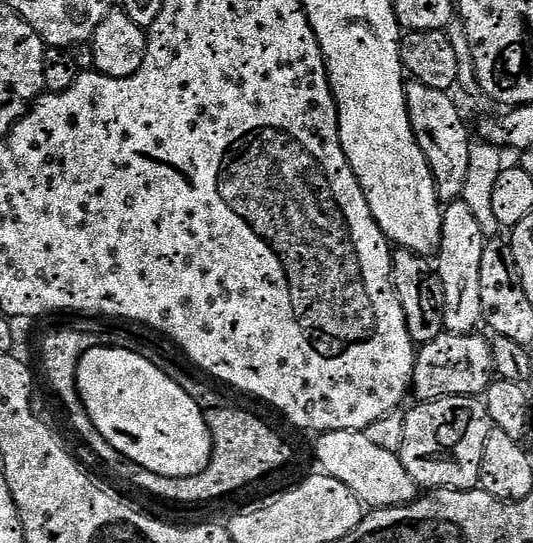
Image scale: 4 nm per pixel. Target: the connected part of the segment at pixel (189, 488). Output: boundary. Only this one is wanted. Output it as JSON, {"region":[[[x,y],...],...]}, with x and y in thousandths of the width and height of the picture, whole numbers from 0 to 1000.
{"region":[[[454,750],[385,751],[386,777],[398,783],[402,832],[394,853],[375,871],[351,882],[328,882],[323,890],[281,890],[281,867],[266,867],[263,897],[281,912],[298,912],[304,919],[321,919],[326,926],[400,928],[394,912],[411,919],[428,915],[437,904],[522,867],[544,845],[544,823],[490,772]]]}

